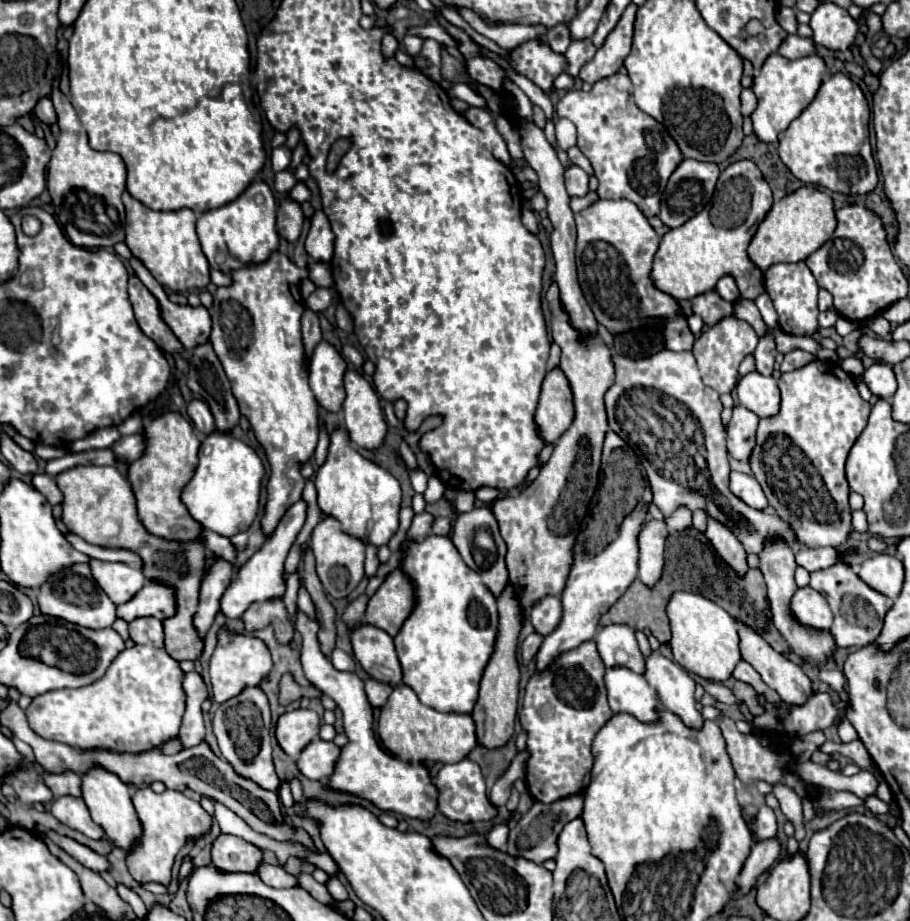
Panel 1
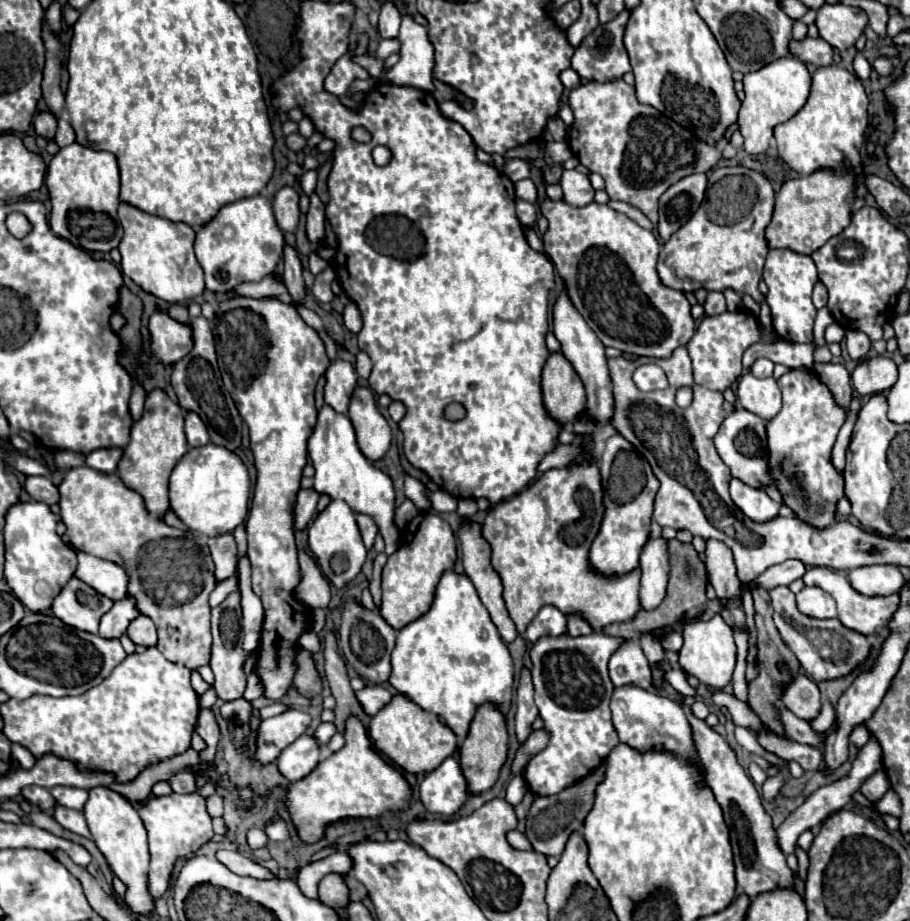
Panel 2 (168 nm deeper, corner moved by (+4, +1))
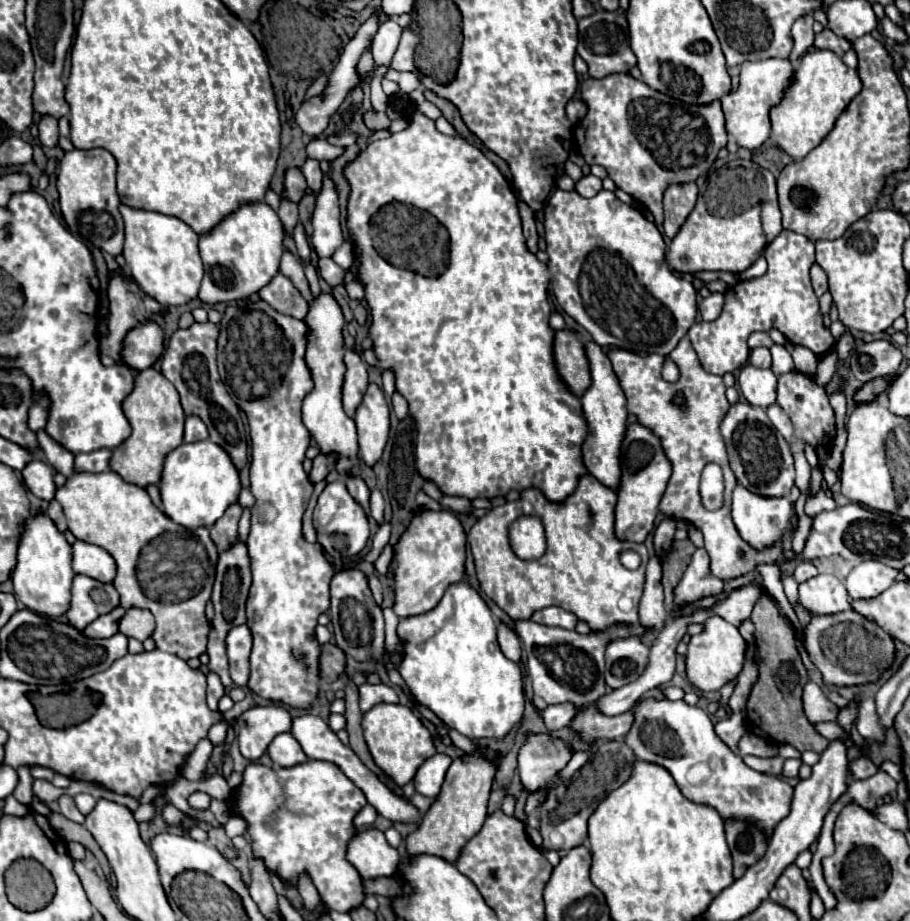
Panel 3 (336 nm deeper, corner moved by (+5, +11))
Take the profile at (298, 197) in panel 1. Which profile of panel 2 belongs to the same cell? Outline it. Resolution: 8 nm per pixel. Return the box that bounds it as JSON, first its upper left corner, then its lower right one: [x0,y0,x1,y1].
[299,169,317,195]

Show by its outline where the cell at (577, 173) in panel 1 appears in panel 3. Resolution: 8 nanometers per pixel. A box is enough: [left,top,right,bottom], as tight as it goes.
[576,175,602,197]

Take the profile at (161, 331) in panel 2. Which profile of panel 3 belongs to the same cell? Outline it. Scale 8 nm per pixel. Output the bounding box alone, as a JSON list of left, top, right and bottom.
[122,321,164,371]

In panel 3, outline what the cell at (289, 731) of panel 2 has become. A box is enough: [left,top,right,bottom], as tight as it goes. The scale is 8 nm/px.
[238,705,292,761]

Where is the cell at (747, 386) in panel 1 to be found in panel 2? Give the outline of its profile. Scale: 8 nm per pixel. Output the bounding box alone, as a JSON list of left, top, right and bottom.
[737,371,781,421]

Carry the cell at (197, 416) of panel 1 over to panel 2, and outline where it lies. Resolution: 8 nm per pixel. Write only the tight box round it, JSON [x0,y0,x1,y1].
[185,413,209,447]

